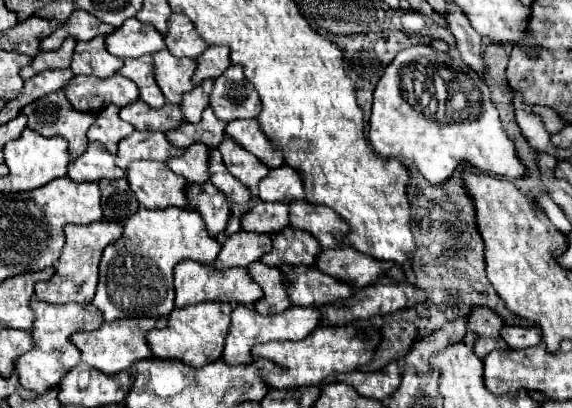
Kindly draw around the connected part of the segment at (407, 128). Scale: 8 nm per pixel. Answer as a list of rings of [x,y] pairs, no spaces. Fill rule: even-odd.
[[[412,46],[408,50],[402,50],[396,54],[396,58],[386,66],[382,78],[376,84],[374,90],[374,102],[372,102],[372,116],[370,116],[370,144],[382,158],[408,158],[416,164],[416,168],[422,172],[422,176],[430,184],[442,184],[446,182],[456,166],[460,162],[468,162],[482,172],[488,174],[500,174],[508,178],[520,178],[524,176],[524,166],[520,164],[512,140],[506,136],[506,132],[500,126],[498,112],[492,106],[491,93],[483,78],[479,78],[472,72],[475,87],[481,94],[478,101],[470,101],[470,114],[463,117],[462,122],[454,124],[442,124],[438,120],[426,118],[422,112],[414,110],[404,96],[400,86],[400,72],[402,68],[412,66],[412,62],[418,62],[424,58],[426,46]]]

